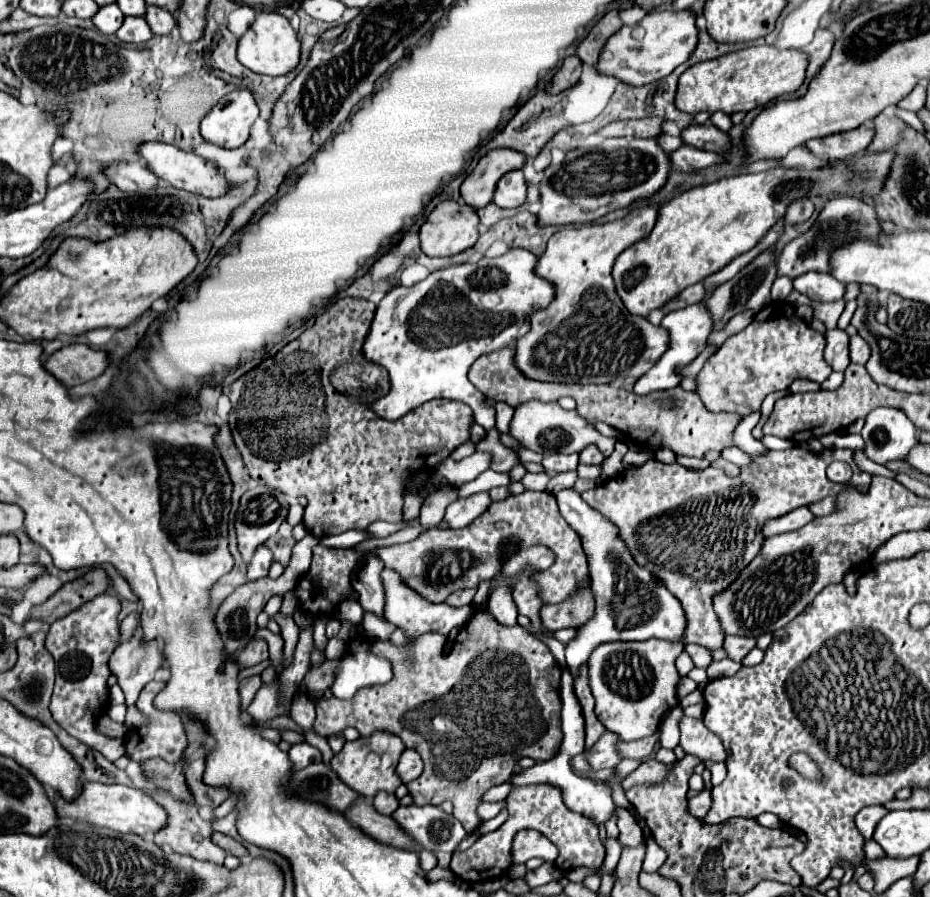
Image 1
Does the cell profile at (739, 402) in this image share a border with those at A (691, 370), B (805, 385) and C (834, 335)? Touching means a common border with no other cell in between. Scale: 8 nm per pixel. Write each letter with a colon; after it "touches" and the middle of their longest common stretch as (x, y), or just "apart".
A: touches (705, 362)
B: touches (804, 378)
C: touches (823, 354)

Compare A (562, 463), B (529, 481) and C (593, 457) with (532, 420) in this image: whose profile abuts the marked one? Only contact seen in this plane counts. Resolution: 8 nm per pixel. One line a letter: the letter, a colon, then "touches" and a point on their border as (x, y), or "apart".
A: touches (566, 453)
B: apart
C: touches (596, 446)

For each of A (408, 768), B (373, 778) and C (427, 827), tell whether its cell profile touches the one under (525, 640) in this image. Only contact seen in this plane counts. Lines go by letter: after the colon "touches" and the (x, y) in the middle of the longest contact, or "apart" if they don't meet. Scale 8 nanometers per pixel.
A: touches (422, 762)
B: touches (388, 732)
C: touches (460, 822)

